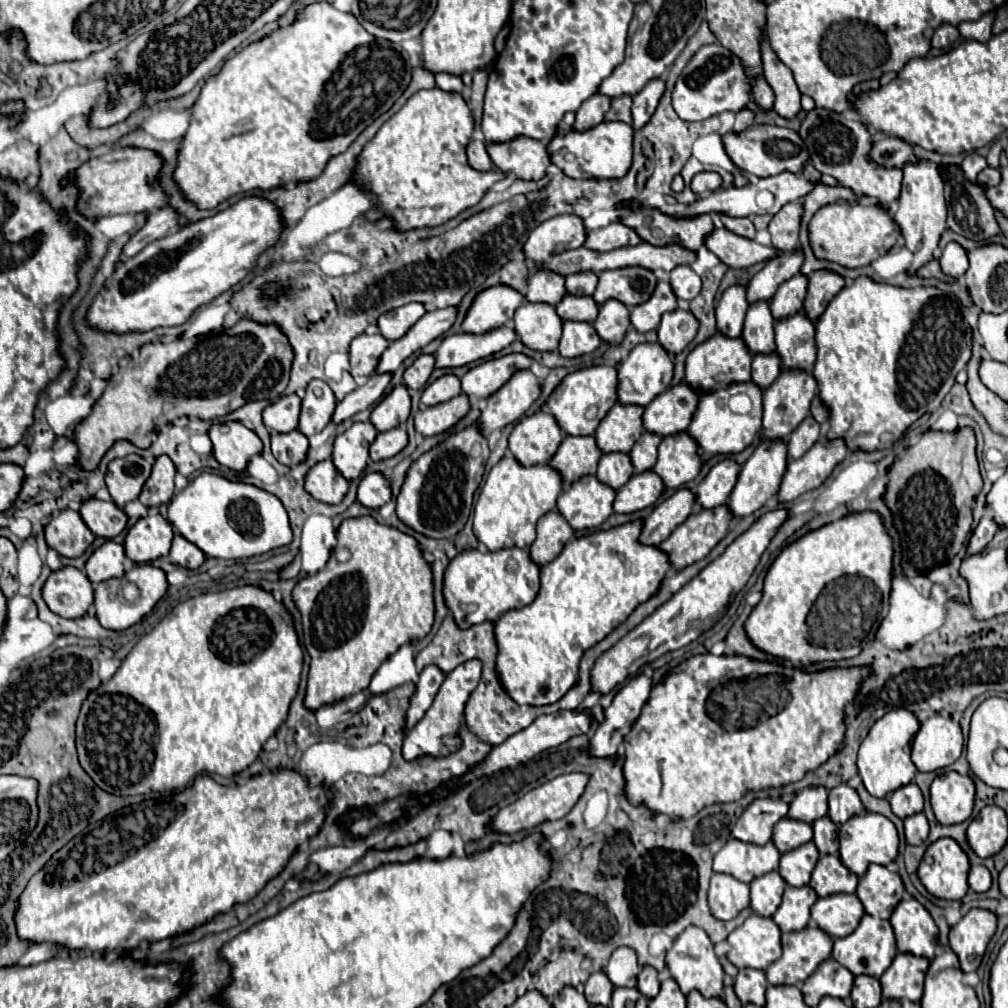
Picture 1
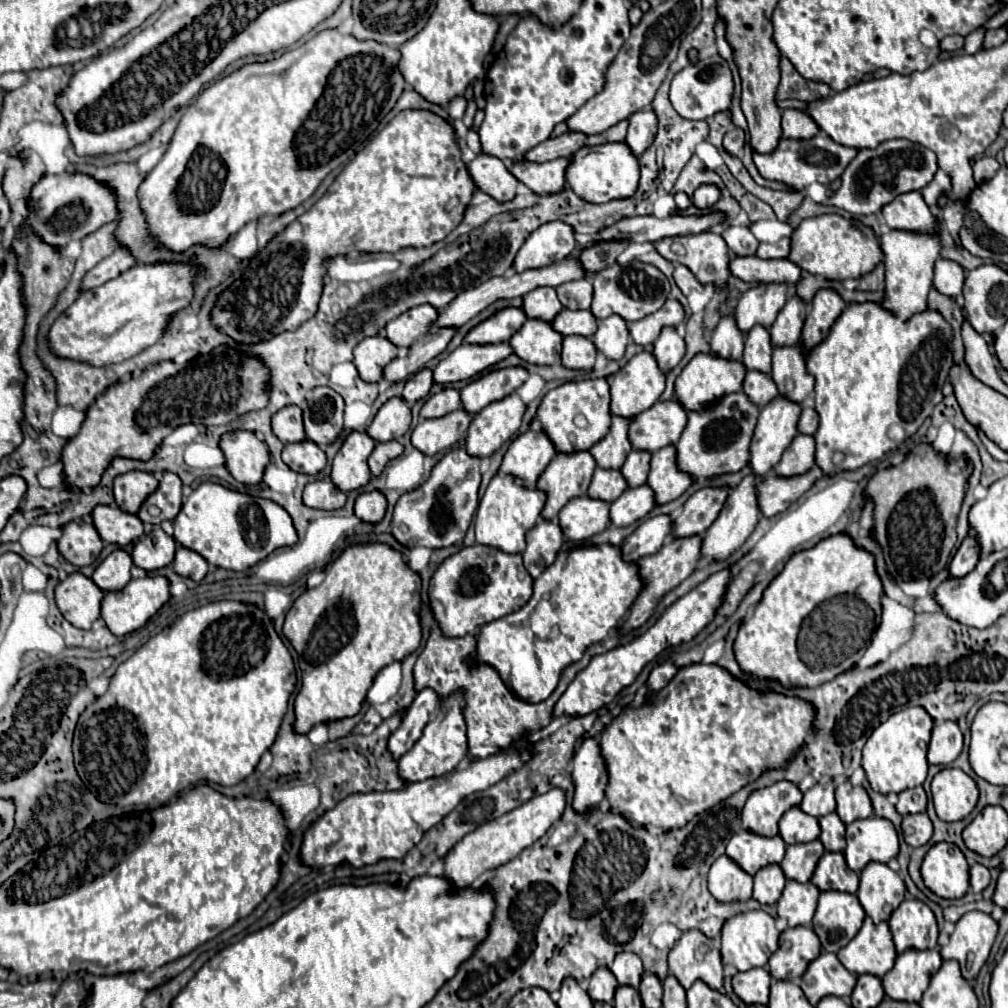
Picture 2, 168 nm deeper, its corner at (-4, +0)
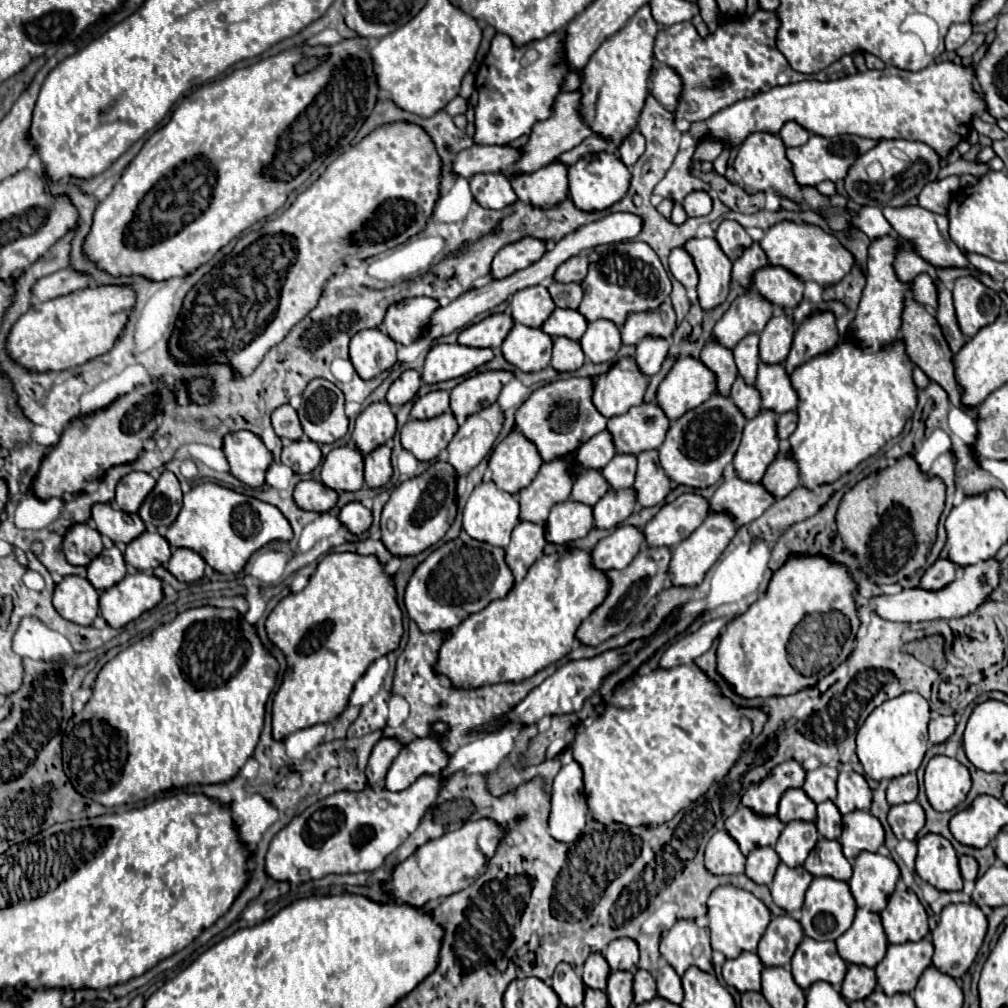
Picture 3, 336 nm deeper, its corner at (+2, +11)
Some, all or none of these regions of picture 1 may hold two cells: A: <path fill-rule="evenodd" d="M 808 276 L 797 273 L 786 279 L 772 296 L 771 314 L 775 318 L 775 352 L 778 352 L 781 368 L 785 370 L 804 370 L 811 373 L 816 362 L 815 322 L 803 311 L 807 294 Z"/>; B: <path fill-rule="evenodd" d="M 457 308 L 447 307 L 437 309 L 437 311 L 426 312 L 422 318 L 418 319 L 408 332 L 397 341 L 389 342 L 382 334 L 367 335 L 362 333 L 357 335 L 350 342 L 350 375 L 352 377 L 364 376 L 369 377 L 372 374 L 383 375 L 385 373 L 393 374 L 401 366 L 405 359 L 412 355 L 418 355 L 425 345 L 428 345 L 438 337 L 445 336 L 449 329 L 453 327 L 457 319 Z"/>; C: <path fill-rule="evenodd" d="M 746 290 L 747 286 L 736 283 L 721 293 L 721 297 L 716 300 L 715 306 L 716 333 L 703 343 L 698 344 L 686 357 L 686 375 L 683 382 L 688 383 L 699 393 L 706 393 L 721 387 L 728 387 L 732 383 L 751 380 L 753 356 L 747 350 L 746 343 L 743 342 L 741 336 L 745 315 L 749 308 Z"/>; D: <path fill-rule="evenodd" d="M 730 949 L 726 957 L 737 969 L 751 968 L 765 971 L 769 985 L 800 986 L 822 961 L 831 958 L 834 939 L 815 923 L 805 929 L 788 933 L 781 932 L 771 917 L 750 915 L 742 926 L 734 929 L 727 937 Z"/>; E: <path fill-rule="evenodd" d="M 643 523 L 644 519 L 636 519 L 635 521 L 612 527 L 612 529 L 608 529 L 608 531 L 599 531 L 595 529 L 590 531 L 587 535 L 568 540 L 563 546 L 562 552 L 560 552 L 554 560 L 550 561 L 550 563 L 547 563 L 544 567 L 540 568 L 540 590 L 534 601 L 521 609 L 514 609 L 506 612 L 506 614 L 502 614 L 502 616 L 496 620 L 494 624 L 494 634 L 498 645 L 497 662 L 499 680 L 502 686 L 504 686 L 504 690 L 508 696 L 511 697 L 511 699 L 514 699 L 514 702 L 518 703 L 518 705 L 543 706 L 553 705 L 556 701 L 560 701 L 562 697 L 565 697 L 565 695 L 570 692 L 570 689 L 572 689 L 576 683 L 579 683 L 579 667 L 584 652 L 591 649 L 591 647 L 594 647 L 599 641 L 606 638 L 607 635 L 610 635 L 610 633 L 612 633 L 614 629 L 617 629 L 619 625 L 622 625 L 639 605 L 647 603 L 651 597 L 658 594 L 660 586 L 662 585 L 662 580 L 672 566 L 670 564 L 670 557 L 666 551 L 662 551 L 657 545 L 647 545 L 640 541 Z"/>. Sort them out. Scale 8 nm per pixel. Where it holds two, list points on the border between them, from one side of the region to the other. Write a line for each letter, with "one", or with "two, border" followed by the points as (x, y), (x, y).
A: two, border (802, 310), (798, 310), (794, 314), (776, 321)
B: two, border (390, 342), (376, 363), (375, 373)
C: two, border (716, 330), (729, 336), (741, 336)
D: two, border (781, 932), (781, 955), (765, 970)
E: one

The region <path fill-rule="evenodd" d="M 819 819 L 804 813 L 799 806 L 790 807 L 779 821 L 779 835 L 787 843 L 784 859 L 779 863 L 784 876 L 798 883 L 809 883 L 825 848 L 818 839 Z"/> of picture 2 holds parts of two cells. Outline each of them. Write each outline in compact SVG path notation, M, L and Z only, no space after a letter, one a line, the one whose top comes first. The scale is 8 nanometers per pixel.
M799 806L790 807L779 821L779 835L787 844L814 841L820 832L819 819L804 813Z
M819 839L787 844L784 859L779 865L787 879L793 879L798 883L809 883L823 853L825 848Z

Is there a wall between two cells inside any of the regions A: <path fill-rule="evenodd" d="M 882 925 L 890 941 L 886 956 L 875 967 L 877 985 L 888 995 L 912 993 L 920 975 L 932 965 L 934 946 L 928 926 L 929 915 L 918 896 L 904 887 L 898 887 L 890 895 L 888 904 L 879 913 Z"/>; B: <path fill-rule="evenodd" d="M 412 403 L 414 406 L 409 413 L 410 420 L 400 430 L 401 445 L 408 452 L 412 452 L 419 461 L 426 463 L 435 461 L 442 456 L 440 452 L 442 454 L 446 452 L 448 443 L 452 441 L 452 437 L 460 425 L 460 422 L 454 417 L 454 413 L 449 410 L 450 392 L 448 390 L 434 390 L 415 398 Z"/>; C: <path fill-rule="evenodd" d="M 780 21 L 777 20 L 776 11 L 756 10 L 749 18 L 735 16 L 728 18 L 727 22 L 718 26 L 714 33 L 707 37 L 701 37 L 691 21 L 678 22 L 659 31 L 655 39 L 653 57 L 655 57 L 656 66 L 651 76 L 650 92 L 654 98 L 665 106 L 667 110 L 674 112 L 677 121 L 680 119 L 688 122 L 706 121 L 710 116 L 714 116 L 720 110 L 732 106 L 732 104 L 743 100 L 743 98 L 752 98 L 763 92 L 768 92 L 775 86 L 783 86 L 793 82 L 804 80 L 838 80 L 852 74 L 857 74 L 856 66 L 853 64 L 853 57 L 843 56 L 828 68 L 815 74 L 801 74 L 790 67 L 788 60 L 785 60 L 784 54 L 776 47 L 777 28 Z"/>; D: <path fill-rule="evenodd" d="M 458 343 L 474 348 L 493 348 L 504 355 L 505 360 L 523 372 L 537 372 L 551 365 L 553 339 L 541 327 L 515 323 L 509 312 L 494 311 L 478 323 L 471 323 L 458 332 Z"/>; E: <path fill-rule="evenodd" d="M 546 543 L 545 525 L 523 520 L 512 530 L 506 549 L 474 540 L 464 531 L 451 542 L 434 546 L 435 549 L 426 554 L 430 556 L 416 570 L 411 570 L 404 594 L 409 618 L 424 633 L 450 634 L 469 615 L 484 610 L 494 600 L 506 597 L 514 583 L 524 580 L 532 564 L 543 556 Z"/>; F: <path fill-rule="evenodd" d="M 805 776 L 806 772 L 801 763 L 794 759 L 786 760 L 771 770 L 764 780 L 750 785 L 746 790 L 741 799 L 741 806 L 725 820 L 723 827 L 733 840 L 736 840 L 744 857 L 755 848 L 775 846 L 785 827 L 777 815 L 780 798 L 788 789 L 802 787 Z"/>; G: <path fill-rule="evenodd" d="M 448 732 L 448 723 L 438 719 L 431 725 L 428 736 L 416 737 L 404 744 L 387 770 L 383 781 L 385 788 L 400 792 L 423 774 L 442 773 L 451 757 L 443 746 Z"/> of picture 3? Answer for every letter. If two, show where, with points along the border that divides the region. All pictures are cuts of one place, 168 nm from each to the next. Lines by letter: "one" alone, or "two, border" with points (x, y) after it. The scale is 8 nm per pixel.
A: two, border (927, 937), (925, 936), (918, 940), (890, 942)
B: two, border (448, 410), (424, 419), (410, 417)
C: two, border (656, 64), (666, 63), (683, 82), (679, 102), (672, 110)
D: two, border (514, 322), (504, 336), (499, 350)
E: two, border (505, 549), (506, 563), (514, 576), (515, 582)
F: two, border (741, 805), (749, 807), (760, 815), (776, 815)
G: one

